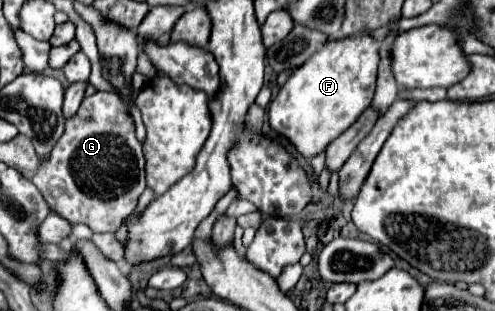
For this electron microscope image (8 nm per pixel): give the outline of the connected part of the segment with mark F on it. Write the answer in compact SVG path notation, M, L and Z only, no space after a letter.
M366 31L326 43L326 47L318 49L304 65L298 67L298 71L290 75L278 97L270 101L270 127L286 137L304 159L324 153L326 147L342 135L342 131L346 131L364 109L370 107L378 63L380 55L376 41L366 35Z

